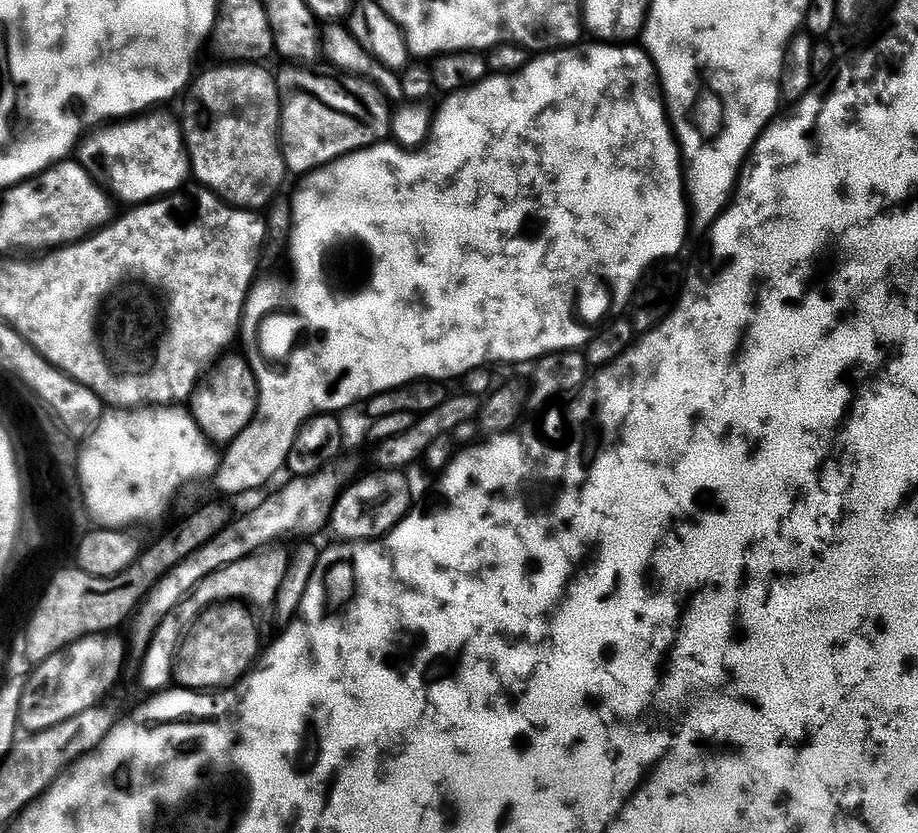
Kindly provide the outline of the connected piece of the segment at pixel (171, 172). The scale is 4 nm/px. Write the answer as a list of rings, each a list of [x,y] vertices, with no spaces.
[[[152,110],[147,114],[141,114],[135,118],[129,118],[127,120],[122,120],[119,122],[109,123],[107,126],[100,126],[95,129],[96,132],[93,136],[85,135],[83,139],[81,139],[78,145],[78,160],[79,163],[84,165],[84,169],[90,173],[97,181],[103,182],[106,185],[107,191],[111,193],[113,197],[117,196],[118,199],[121,200],[122,203],[128,204],[124,206],[139,206],[142,204],[147,204],[151,201],[160,199],[161,196],[166,196],[174,192],[181,191],[184,179],[189,179],[190,176],[190,161],[188,158],[188,153],[184,146],[184,133],[182,131],[182,124],[179,119],[176,120],[172,116],[167,116],[164,113],[164,110]]]

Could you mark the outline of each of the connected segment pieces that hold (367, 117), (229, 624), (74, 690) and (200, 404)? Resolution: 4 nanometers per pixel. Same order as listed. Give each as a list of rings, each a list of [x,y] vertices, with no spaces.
[[[288,66],[285,67],[284,73],[279,73],[278,84],[281,89],[293,88],[294,91],[283,97],[280,106],[280,149],[284,152],[284,167],[289,173],[300,172],[299,174],[307,174],[315,172],[317,168],[324,168],[330,162],[334,162],[343,156],[349,156],[351,152],[357,152],[363,148],[369,148],[375,144],[387,141],[392,134],[392,112],[390,111],[390,104],[387,99],[382,95],[380,88],[376,84],[369,82],[364,78],[357,78],[351,74],[335,74],[336,76],[328,77],[323,76],[320,72],[315,72],[317,69],[312,66]]]
[[[226,602],[205,609],[197,617],[192,632],[181,643],[173,667],[173,679],[179,687],[192,691],[219,690],[239,681],[251,669],[260,649],[256,624],[246,611],[239,603]]]
[[[85,634],[67,650],[68,661],[64,664],[64,669],[60,672],[60,681],[56,684],[56,689],[49,694],[45,700],[40,700],[37,704],[28,704],[20,712],[20,724],[28,734],[35,734],[50,730],[52,727],[64,723],[70,718],[81,716],[87,708],[97,707],[100,699],[115,686],[120,680],[120,675],[124,672],[124,650],[126,654],[126,640],[120,634]]]
[[[237,356],[227,357],[213,371],[210,378],[212,384],[203,383],[190,398],[190,411],[196,424],[205,438],[215,445],[226,446],[233,442],[256,416],[259,396],[256,375],[252,372],[247,359]]]

